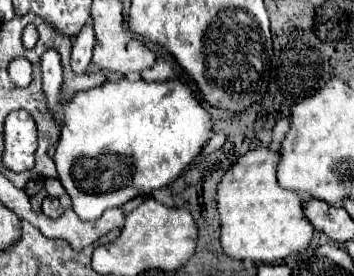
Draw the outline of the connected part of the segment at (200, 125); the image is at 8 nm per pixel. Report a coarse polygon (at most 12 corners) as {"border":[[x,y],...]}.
{"border":[[42,56],[54,156],[78,218],[174,182],[212,126],[180,80],[62,102]]}

